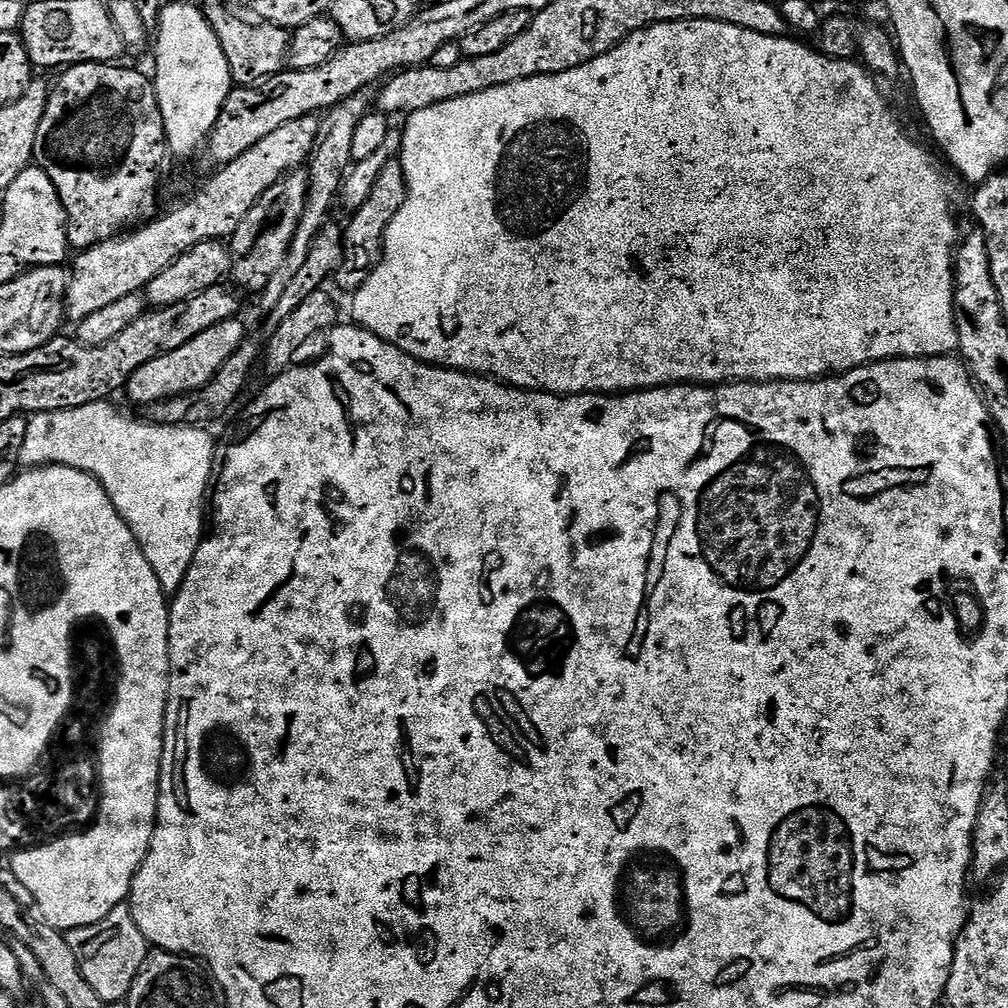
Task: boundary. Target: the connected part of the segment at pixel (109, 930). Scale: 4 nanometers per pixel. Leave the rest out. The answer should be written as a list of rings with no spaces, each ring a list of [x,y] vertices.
[[[127,903],[119,904],[102,922],[94,922],[90,926],[69,928],[66,935],[70,942],[70,950],[74,950],[74,958],[78,962],[78,970],[82,970],[82,978],[90,982],[90,987],[104,1000],[105,1005],[112,1006],[127,1001],[130,990],[138,978],[150,951],[148,939],[138,930],[138,922],[134,922],[131,907]]]

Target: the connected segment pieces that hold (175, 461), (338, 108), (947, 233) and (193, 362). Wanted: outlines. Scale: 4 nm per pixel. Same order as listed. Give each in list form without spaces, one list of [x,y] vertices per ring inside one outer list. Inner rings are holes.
[[[108,400],[90,402],[77,408],[29,415],[20,467],[31,470],[60,465],[82,470],[94,477],[106,490],[110,502],[114,502],[118,514],[122,514],[122,518],[130,526],[164,593],[175,594],[194,562],[194,554],[200,548],[200,541],[206,536],[206,501],[209,499],[210,485],[214,480],[218,444],[216,448],[211,434],[208,433],[211,431],[204,426],[176,427],[141,420],[131,420],[130,417],[123,416]]]
[[[365,90],[338,102],[333,108],[328,109],[326,115],[320,120],[320,133],[316,136],[316,147],[312,149],[310,157],[312,168],[310,167],[308,179],[306,210],[302,214],[302,222],[294,234],[294,242],[290,244],[290,250],[286,254],[286,262],[282,262],[282,267],[274,273],[274,278],[270,278],[270,282],[266,282],[264,289],[258,293],[257,300],[260,301],[256,304],[256,312],[260,318],[267,318],[273,312],[274,306],[278,306],[286,285],[298,275],[298,269],[305,264],[306,258],[310,258],[310,246],[314,242],[314,238],[324,229],[325,224],[329,223],[328,211],[331,210],[332,203],[334,205],[337,203],[345,177],[354,164],[352,159],[354,132],[358,130],[358,124],[362,122],[364,116],[368,115],[373,104],[373,93]]]
[[[678,20],[666,24],[651,24],[649,28],[630,33],[618,47],[610,49],[598,59],[569,72],[510,82],[506,86],[482,90],[466,98],[454,98],[450,102],[442,102],[438,106],[411,113],[407,117],[408,125],[403,125],[402,128],[403,144],[398,157],[406,174],[408,197],[402,210],[398,210],[394,222],[390,222],[386,230],[384,256],[380,259],[380,265],[351,297],[351,319],[359,327],[426,364],[435,364],[438,368],[454,368],[458,372],[471,372],[477,376],[498,380],[502,384],[511,384],[514,388],[525,388],[528,392],[549,392],[555,396],[580,396],[583,392],[623,394],[642,392],[646,388],[667,388],[670,384],[719,386],[733,382],[819,380],[861,368],[863,364],[877,364],[880,360],[953,355],[960,344],[954,304],[954,249],[961,239],[962,231],[960,232],[956,225],[956,216],[952,213],[952,195],[956,188],[952,185],[951,178],[944,173],[945,165],[939,159],[936,161],[918,141],[908,137],[908,132],[900,125],[899,118],[888,109],[888,104],[876,85],[877,77],[869,72],[863,63],[834,60],[831,56],[821,54],[815,47],[807,48],[804,45],[807,43],[799,39],[788,39],[742,30],[729,24],[713,24],[711,20]]]
[[[233,318],[222,322],[218,326],[210,326],[198,338],[186,342],[186,346],[178,346],[165,356],[154,358],[154,362],[146,362],[128,380],[126,395],[136,404],[147,406],[169,400],[175,396],[186,396],[190,392],[198,392],[204,388],[222,370],[226,358],[238,350],[238,346],[246,339],[244,324],[240,318]]]

